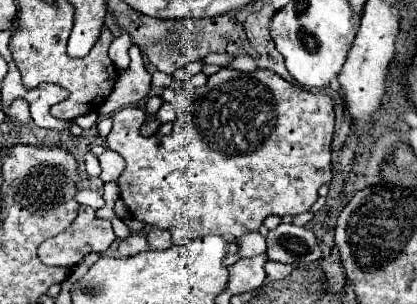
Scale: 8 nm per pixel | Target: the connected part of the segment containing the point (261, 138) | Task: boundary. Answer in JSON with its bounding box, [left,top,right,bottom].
[107,68,335,244]

